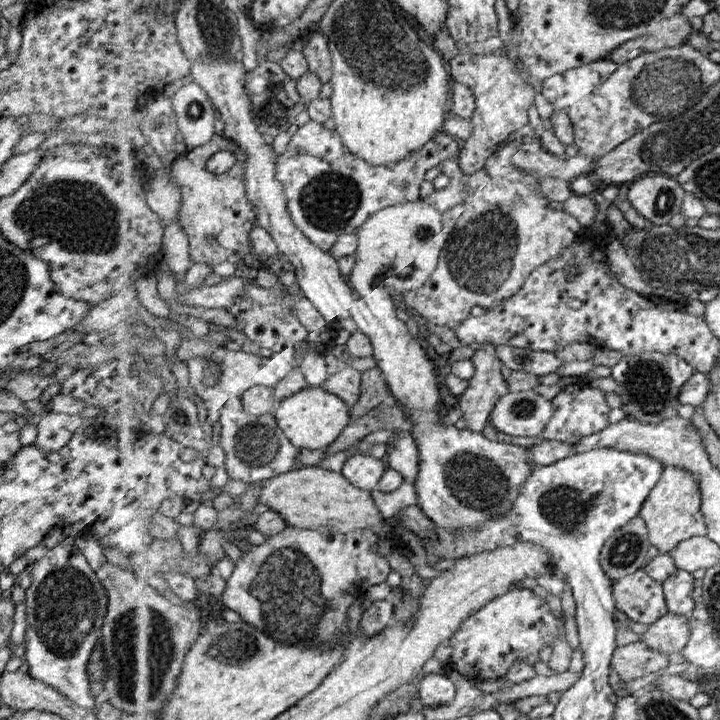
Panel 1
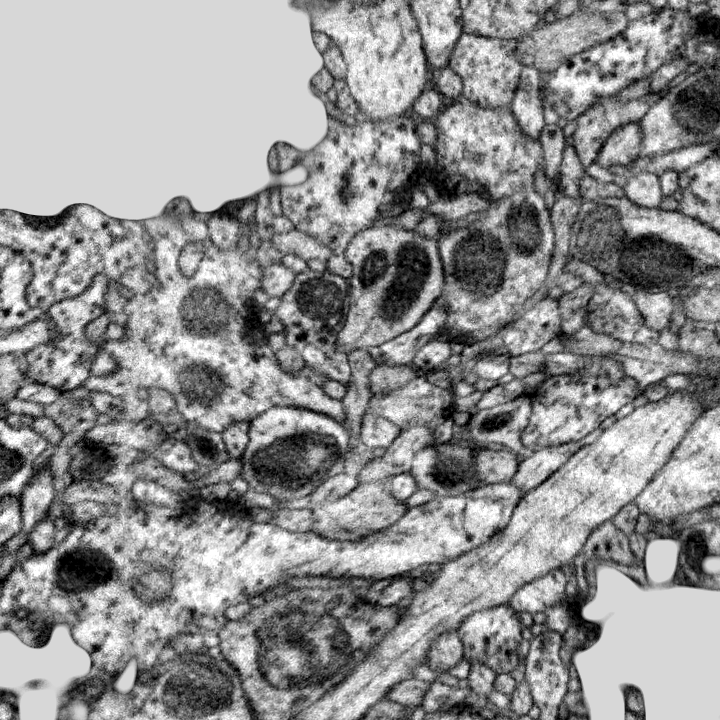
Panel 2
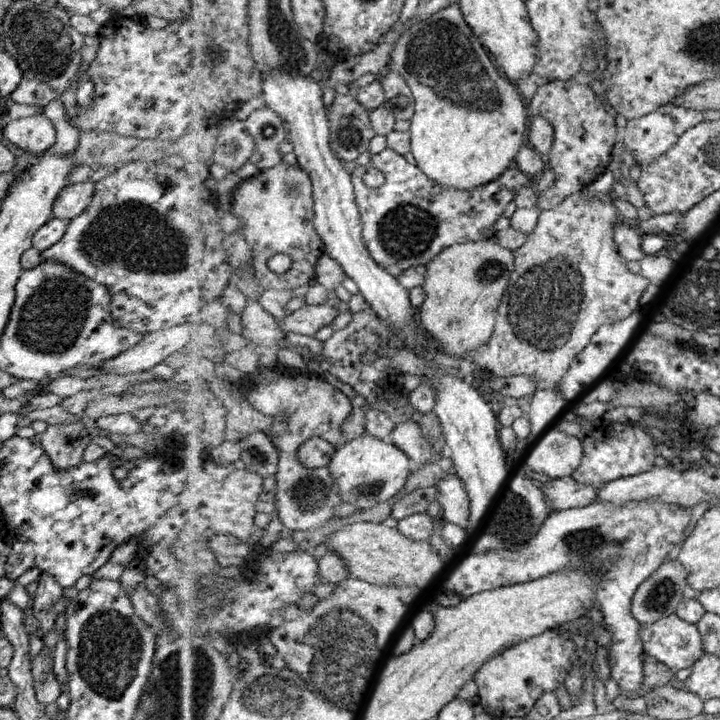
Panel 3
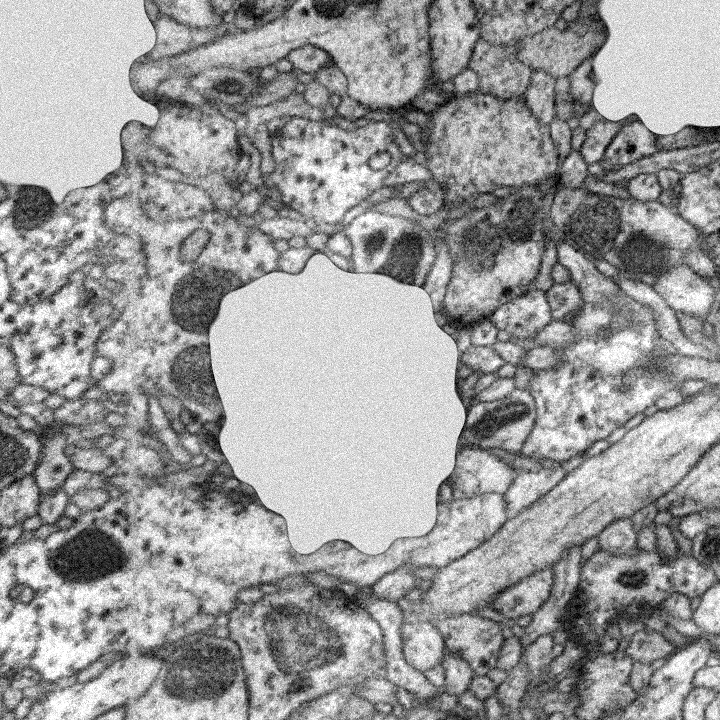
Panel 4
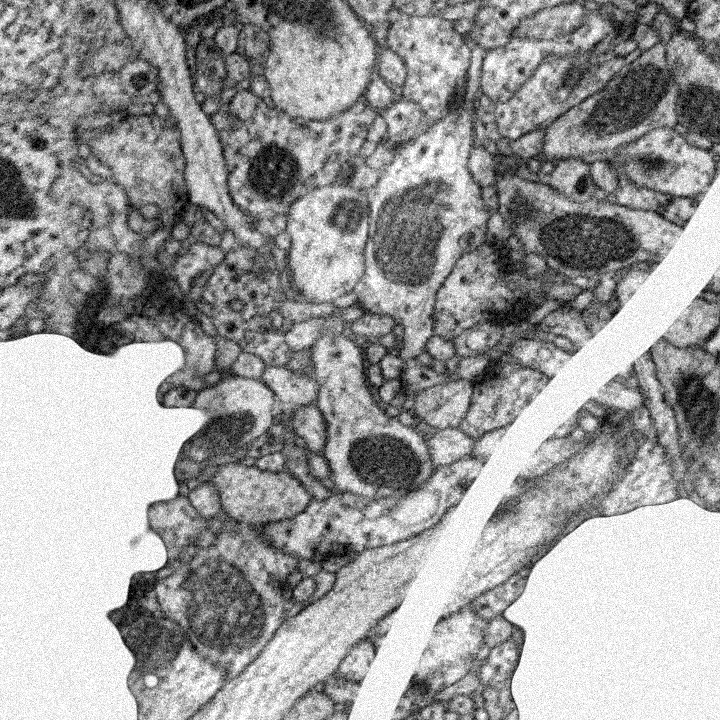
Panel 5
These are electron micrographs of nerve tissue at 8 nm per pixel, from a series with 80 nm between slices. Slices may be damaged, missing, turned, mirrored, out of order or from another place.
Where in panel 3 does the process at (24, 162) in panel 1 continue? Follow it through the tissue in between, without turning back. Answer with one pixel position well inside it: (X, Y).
(70, 203)

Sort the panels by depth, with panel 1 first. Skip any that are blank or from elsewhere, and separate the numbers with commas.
1, 3, 5, 2, 4

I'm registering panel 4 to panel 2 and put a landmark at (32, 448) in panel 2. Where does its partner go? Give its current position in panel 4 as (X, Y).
(44, 445)

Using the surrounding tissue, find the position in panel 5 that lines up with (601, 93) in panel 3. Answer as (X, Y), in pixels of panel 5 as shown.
(457, 28)

